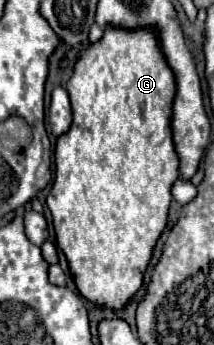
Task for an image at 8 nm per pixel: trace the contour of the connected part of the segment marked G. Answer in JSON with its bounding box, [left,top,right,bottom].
[47,27,179,311]

